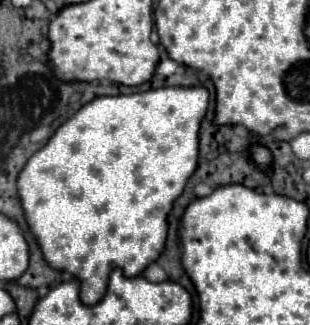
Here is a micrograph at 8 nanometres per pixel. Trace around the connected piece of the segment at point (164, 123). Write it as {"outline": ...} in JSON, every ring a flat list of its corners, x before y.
{"outline":[[166,86,166,88,156,88,156,90,146,90,146,92,134,92,134,94,120,94,120,96,98,96,86,106,82,106,72,118,68,118,56,132,54,136,46,142,44,148,40,148,24,166,24,170,18,176,18,194,22,200,22,208,26,214,26,222,36,236,44,258,48,264,56,270,68,270,80,280,80,298,84,304,96,304,108,286,108,276,114,268,124,268,130,264,130,276,140,276,148,264,158,260,158,256,164,252,166,244,166,234,168,234,168,214,172,210,174,200,184,192,186,182,198,168,198,132,200,132,200,122,206,114,208,108,208,90,206,88,196,88,196,86]]}

